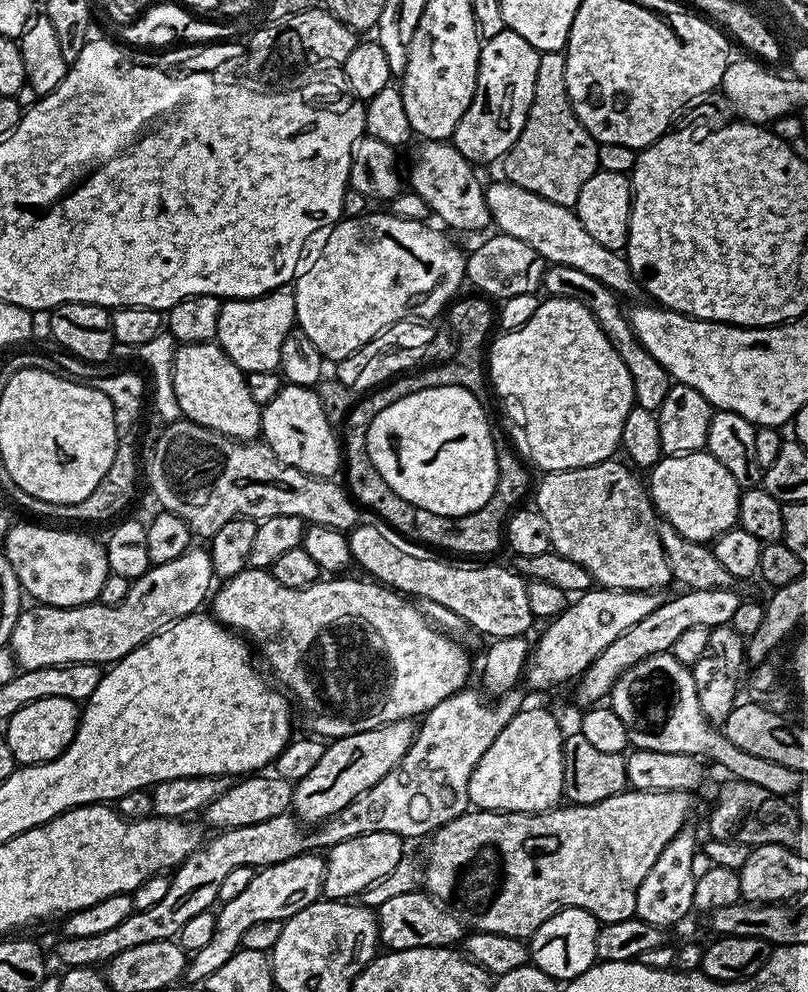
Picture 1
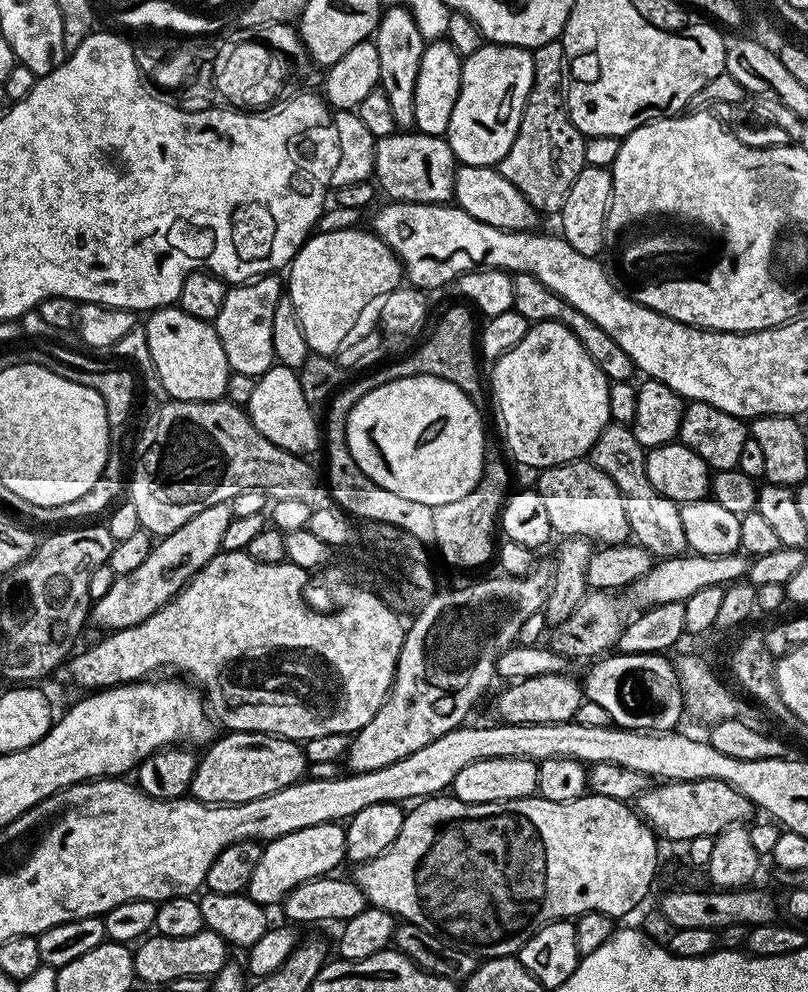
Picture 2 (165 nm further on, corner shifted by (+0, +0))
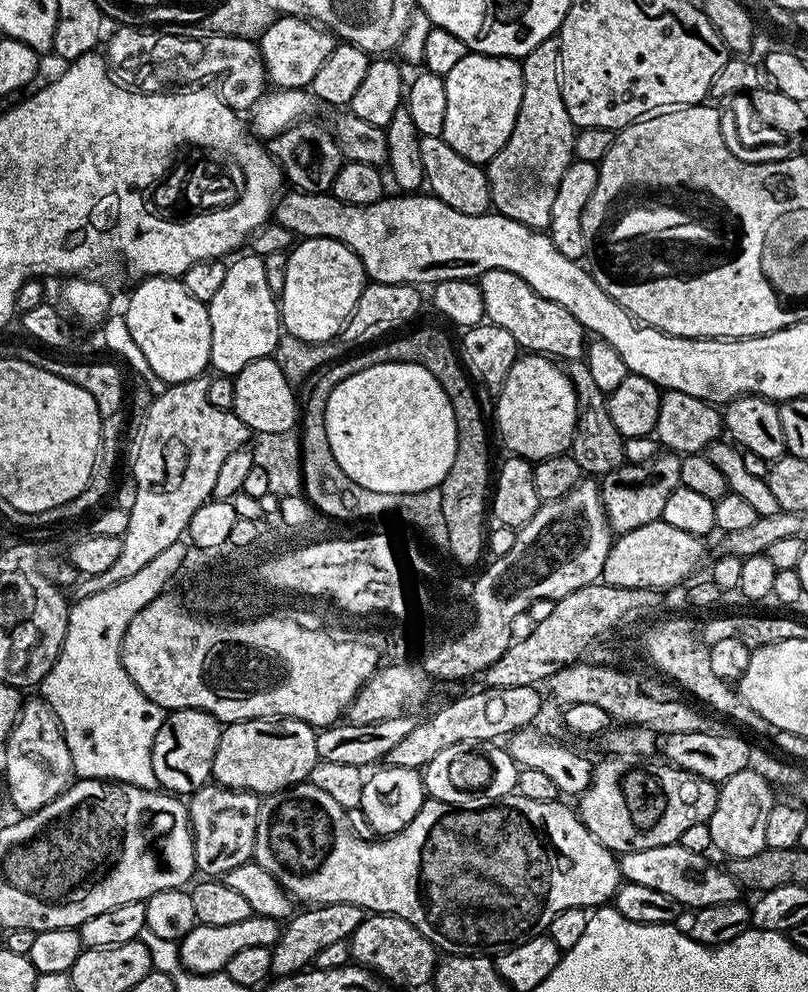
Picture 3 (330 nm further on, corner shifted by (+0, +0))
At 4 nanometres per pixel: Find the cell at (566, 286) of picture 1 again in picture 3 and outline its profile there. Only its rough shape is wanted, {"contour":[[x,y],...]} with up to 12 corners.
{"contour":[[518,274],[478,278],[487,323],[517,349],[584,360],[586,330]]}

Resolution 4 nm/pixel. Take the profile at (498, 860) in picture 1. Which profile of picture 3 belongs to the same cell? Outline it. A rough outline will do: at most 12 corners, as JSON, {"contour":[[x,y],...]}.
{"contour":[[309,782],[254,862],[449,956],[604,906],[617,857],[559,799],[425,799],[363,840]]}

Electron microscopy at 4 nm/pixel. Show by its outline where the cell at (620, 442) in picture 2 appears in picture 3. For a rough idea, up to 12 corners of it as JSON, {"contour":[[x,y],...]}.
{"contour":[[569,361],[579,412],[570,455],[581,473],[625,463],[625,439],[587,361]]}

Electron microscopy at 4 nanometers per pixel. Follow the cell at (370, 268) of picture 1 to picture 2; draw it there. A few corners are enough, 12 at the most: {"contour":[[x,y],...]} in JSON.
{"contour":[[316,232],[286,275],[302,334],[335,357],[402,284],[376,233]]}

